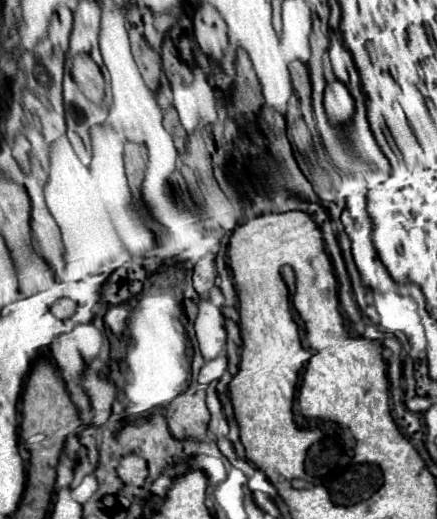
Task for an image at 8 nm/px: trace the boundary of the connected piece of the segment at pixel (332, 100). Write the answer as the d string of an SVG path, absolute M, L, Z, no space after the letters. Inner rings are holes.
M325 67L325 91L323 91L323 107L327 119L333 127L347 125L353 117L353 97L349 95L347 87L333 77L333 73Z

